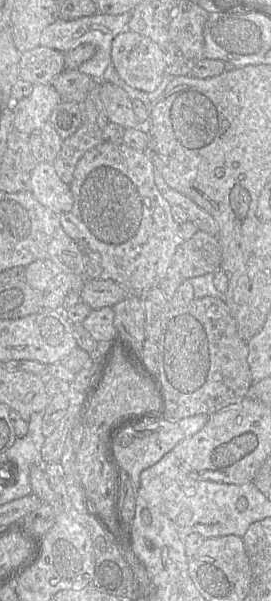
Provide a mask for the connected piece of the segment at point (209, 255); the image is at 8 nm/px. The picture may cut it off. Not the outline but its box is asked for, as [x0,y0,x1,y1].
[172,230,222,279]

